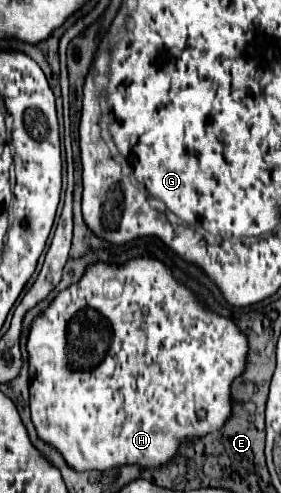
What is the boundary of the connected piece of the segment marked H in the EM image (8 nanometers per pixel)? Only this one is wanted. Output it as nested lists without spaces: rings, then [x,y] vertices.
[[[144,252],[142,256],[136,256],[118,266],[114,262],[102,262],[102,260],[90,264],[84,276],[80,278],[80,282],[58,292],[56,298],[50,302],[50,306],[32,320],[28,342],[26,342],[26,352],[28,352],[28,364],[30,364],[28,366],[30,416],[32,416],[32,424],[36,428],[38,438],[50,444],[52,448],[56,448],[72,470],[106,472],[118,466],[132,466],[132,464],[138,464],[140,468],[166,466],[168,462],[172,462],[172,458],[176,460],[180,456],[180,444],[188,440],[204,438],[220,430],[232,418],[232,384],[246,370],[248,336],[230,318],[224,318],[218,312],[210,310],[200,300],[200,296],[192,288],[176,280],[172,270],[164,262],[154,258],[152,252]]]

